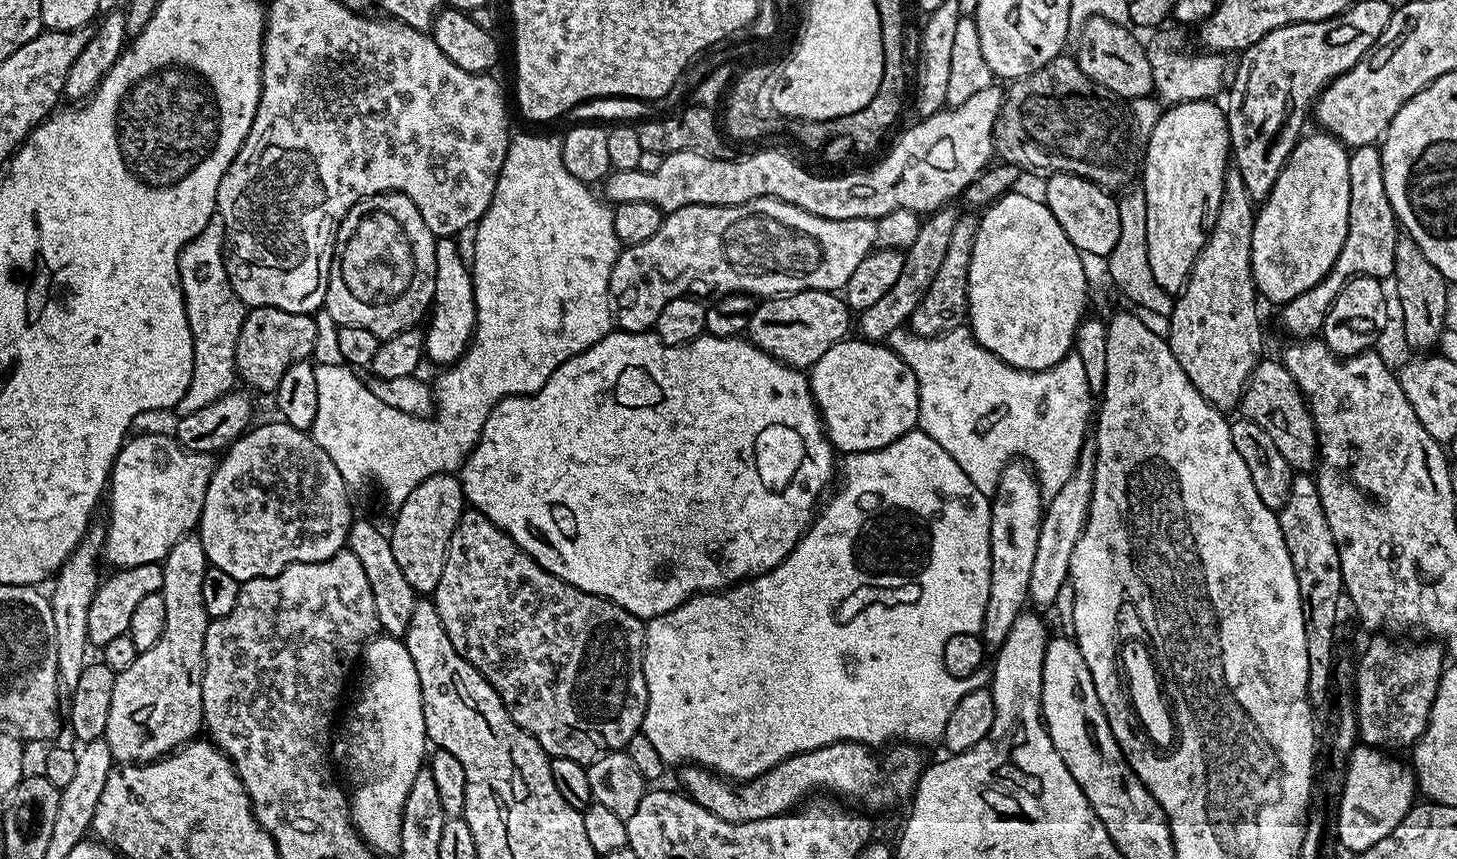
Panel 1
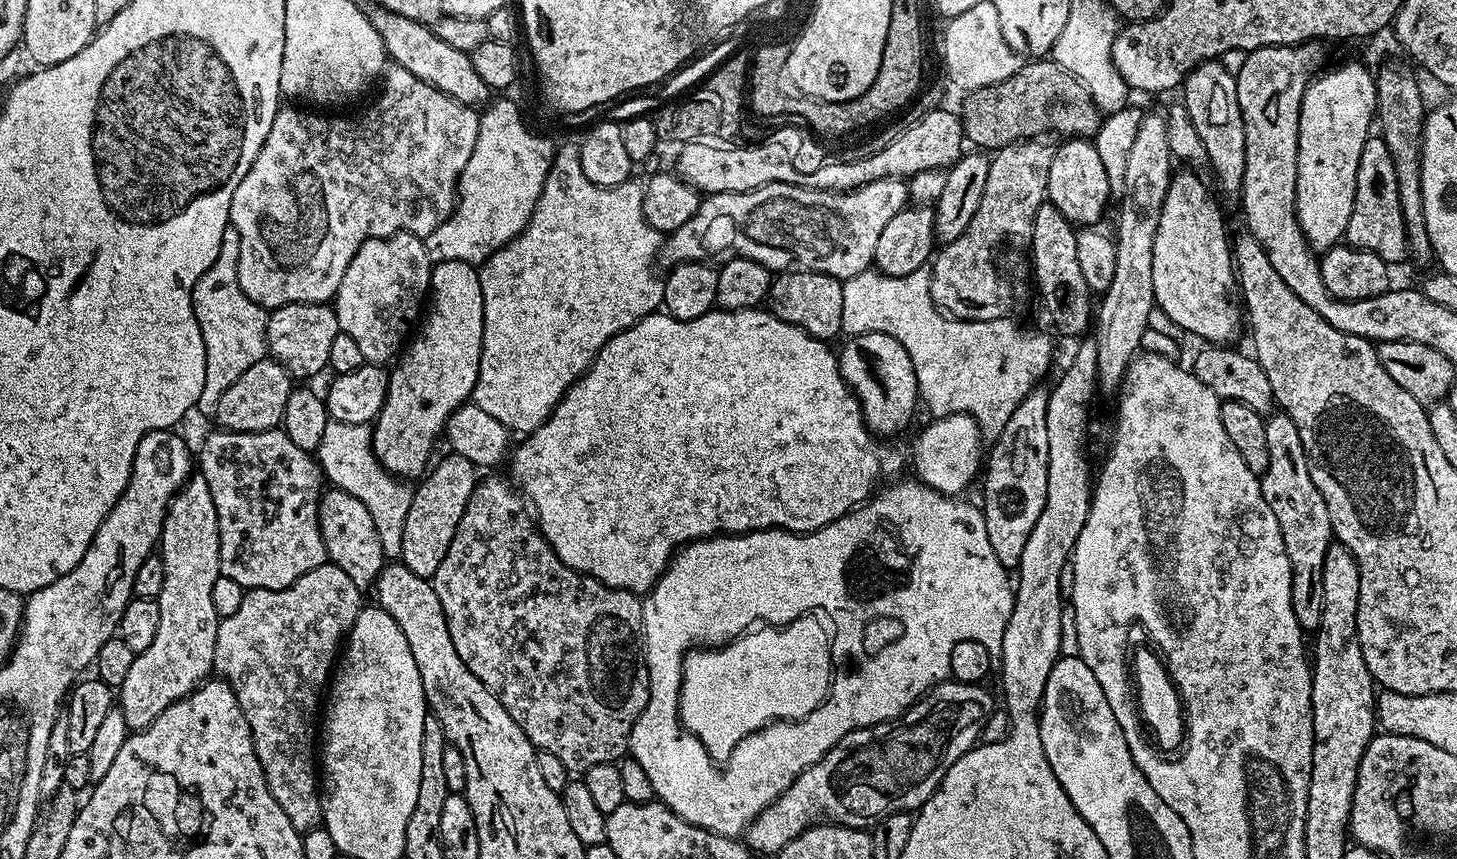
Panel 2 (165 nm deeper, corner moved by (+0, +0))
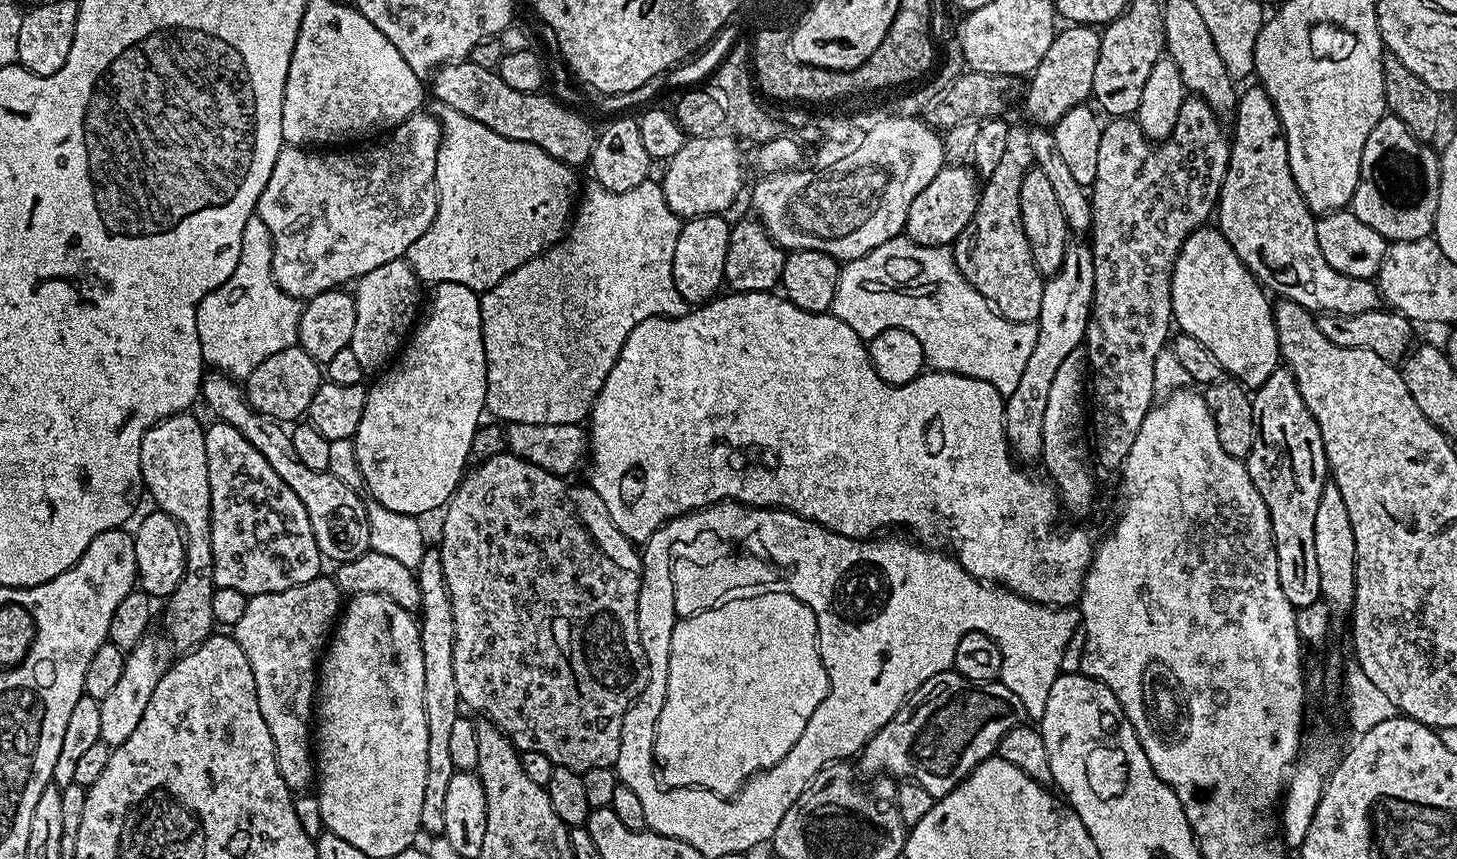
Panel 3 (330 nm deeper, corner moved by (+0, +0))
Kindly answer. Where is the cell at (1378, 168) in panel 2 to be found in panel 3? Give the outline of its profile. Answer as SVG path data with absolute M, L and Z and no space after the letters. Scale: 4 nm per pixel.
M1386 114L1370 130L1370 138L1366 138L1366 146L1362 150L1362 166L1358 186L1352 195L1350 210L1370 230L1378 230L1385 240L1395 242L1398 240L1426 240L1433 235L1438 214L1438 190L1440 189L1440 158L1437 149L1432 149L1431 143L1419 140L1408 129L1406 122L1398 117Z

